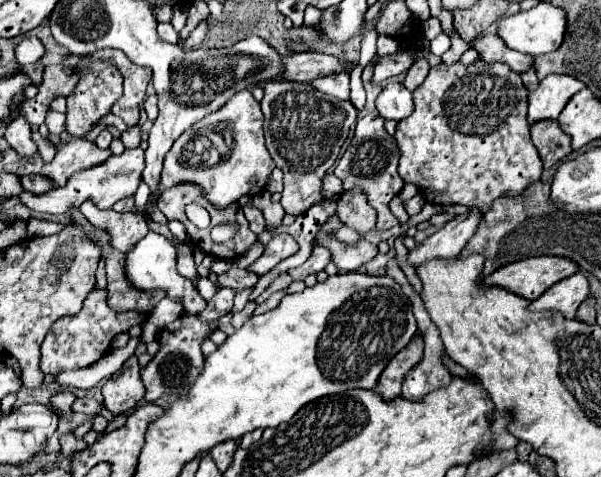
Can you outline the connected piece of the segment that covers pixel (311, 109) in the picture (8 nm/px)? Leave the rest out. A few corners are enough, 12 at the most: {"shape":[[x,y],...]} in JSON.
{"shape":[[268,82],[266,148],[282,208],[324,200],[358,110],[310,84]]}

